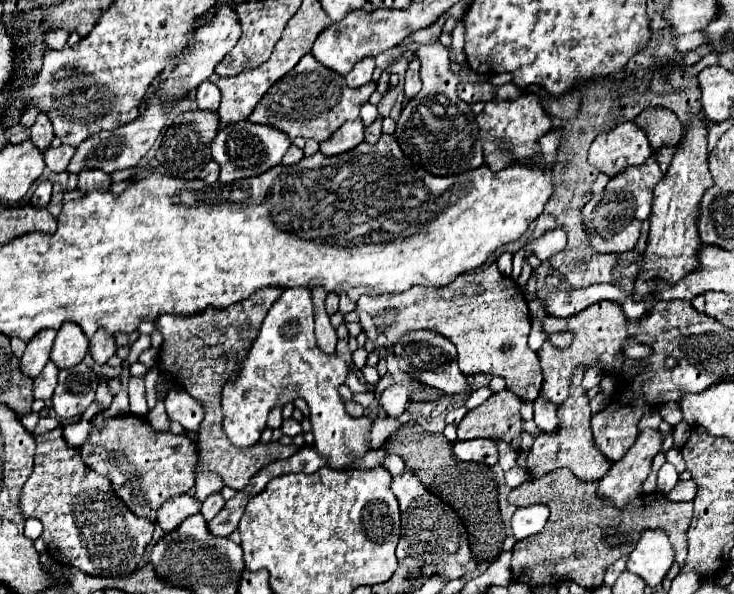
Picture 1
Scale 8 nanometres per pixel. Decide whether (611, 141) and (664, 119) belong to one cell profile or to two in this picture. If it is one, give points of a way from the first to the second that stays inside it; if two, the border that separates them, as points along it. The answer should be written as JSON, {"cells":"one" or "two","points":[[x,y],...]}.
{"cells":"two","points":[[634,121],[635,124],[639,128],[641,128],[641,130],[645,132],[645,134],[647,135],[651,148],[653,148],[654,151]]}

